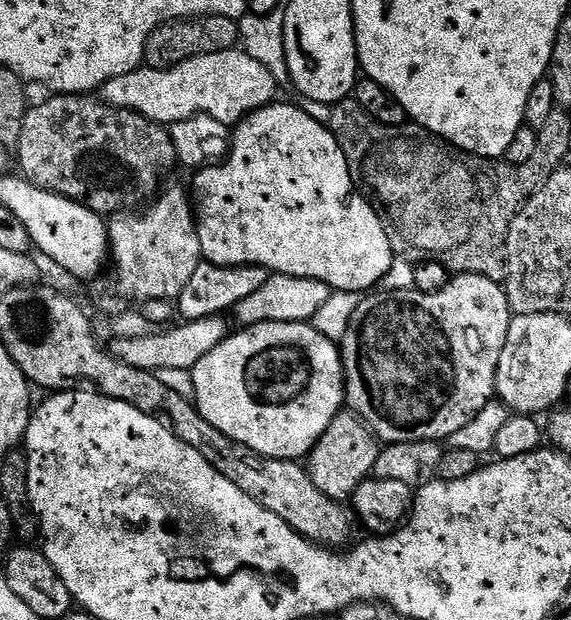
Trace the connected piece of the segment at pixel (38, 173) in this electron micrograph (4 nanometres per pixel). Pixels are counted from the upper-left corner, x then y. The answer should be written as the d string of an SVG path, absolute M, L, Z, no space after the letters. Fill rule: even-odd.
M56 93L48 102L32 105L21 124L17 153L19 166L23 169L20 170L22 177L28 182L88 206L104 216L138 207L142 198L150 199L160 189L159 177L170 168L171 162L173 166L176 161L170 133L160 123L151 122L132 110L113 108L98 97L82 94Z

